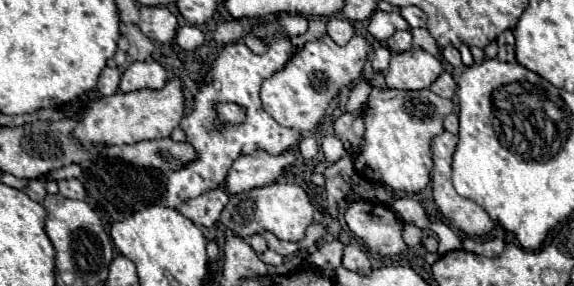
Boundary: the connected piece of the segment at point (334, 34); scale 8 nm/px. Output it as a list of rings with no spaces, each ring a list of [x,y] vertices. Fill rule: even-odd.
[[[331,17],[327,21],[327,35],[339,43],[339,45],[345,45],[353,35],[355,35],[355,29],[349,21],[345,21],[343,17]]]

